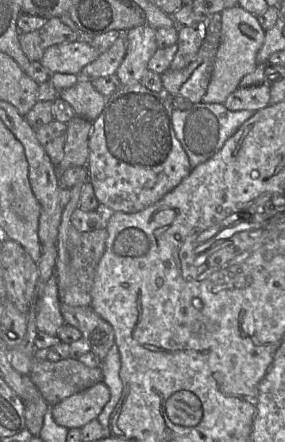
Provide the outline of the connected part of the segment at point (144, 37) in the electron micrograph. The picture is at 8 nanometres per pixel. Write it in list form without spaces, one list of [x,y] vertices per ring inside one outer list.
[[[147,23],[127,31],[126,55],[116,74],[121,85],[133,85],[141,81],[148,70],[148,62],[158,49],[156,29]]]

